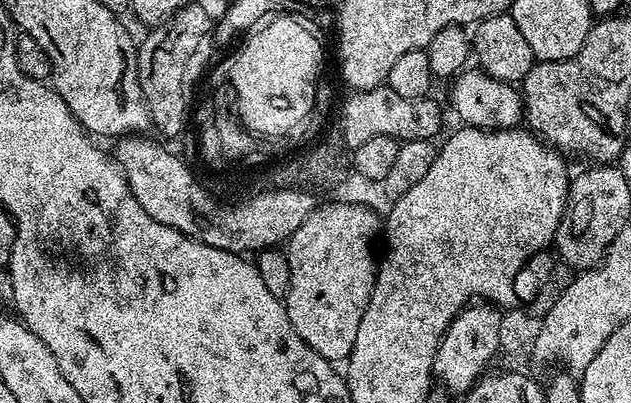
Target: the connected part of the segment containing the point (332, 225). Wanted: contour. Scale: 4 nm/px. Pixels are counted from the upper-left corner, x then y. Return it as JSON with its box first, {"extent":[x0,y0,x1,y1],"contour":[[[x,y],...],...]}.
{"extent":[283,203,383,361],"contour":[[[325,203],[314,206],[313,212],[307,217],[307,221],[303,221],[303,225],[299,225],[299,229],[295,229],[295,233],[287,241],[287,254],[289,264],[291,265],[291,289],[283,300],[285,304],[285,312],[291,321],[291,325],[295,329],[295,333],[299,333],[299,337],[303,337],[303,341],[311,349],[315,349],[315,353],[319,353],[324,359],[330,361],[348,360],[351,349],[355,345],[355,337],[359,333],[359,321],[363,321],[363,313],[367,309],[367,301],[371,301],[371,293],[373,286],[377,280],[377,263],[375,255],[373,259],[373,238],[378,238],[379,232],[383,227],[383,219],[379,214],[376,215],[369,207],[364,207],[361,203]]]}

